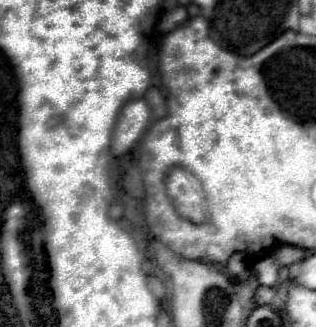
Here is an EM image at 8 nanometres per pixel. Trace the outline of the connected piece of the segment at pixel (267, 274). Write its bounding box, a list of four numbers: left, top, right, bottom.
[255,256,279,286]

